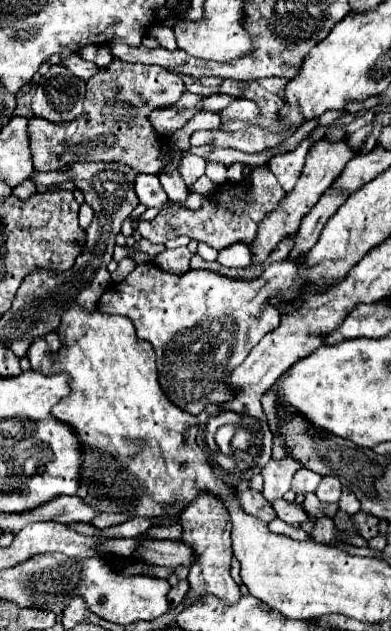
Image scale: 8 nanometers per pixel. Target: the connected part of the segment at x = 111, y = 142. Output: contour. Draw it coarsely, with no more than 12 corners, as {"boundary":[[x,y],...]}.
{"boundary":[[113,60],[71,122],[27,124],[33,168],[123,162],[157,174],[151,110],[179,74]]}

